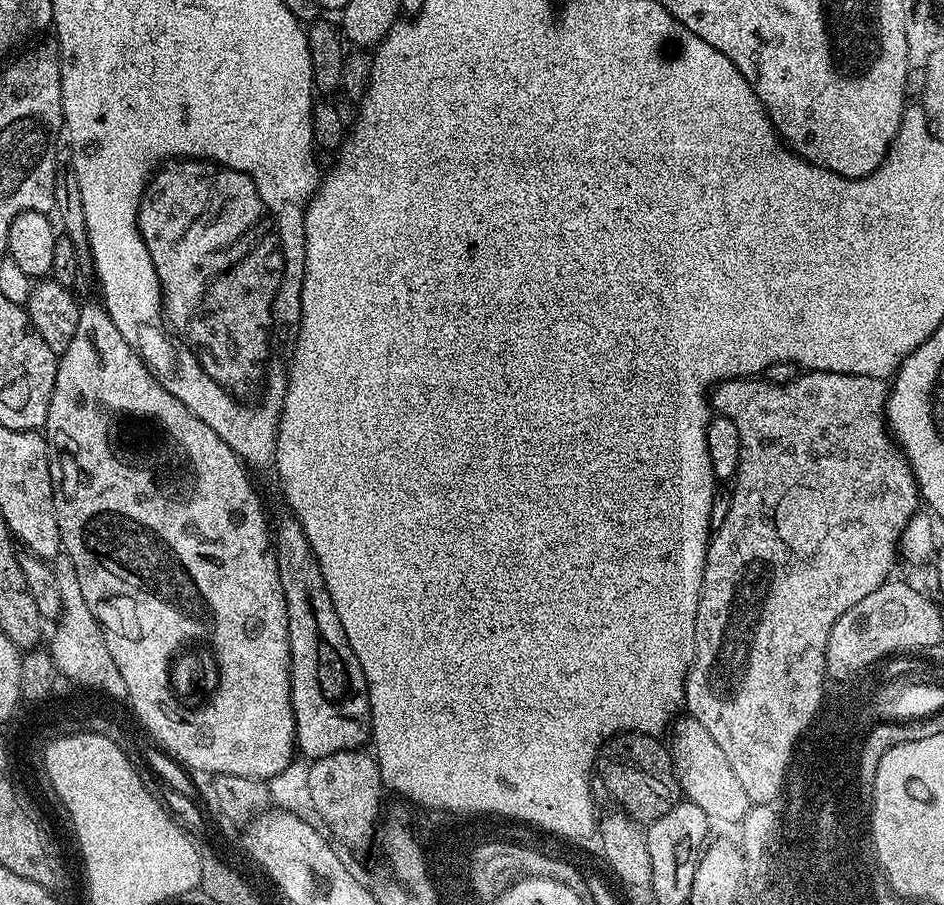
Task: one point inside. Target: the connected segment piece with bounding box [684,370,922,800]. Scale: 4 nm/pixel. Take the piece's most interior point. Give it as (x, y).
(823, 494)

